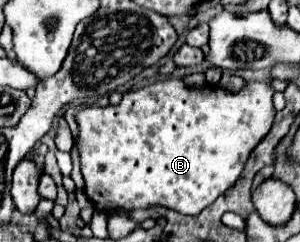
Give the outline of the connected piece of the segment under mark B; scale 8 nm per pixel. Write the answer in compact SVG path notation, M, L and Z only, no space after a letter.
M170 78L170 80L162 80L150 86L144 86L140 90L128 90L118 106L90 106L84 110L76 112L76 124L78 124L78 136L74 138L74 146L80 154L80 170L84 176L84 192L88 196L88 200L94 204L94 208L98 212L112 212L112 210L124 210L124 212L132 212L132 210L146 210L150 206L164 206L170 210L176 210L180 214L186 216L196 216L200 214L206 206L210 206L220 194L224 194L228 188L234 186L234 182L240 178L244 164L250 156L250 152L258 146L260 138L264 138L274 122L274 104L272 104L272 94L274 94L274 86L270 82L246 82L238 92L230 92L224 90L216 84L208 86L200 86L200 88L188 88L180 78Z

